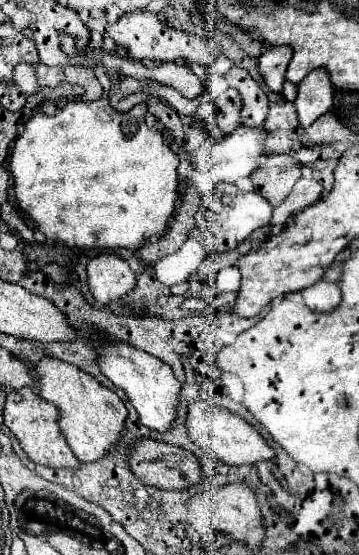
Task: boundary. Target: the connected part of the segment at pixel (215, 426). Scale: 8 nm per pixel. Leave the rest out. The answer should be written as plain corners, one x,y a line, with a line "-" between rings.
193,401
187,407
187,421
185,427
189,429
187,435
189,439
203,449
209,457
217,457
219,461
227,465
243,465
243,463
257,463
263,459
271,459
275,453
273,449
265,443
265,439
259,435
255,427
251,427
245,419
239,415
223,409
223,407
213,407
207,405
205,401

